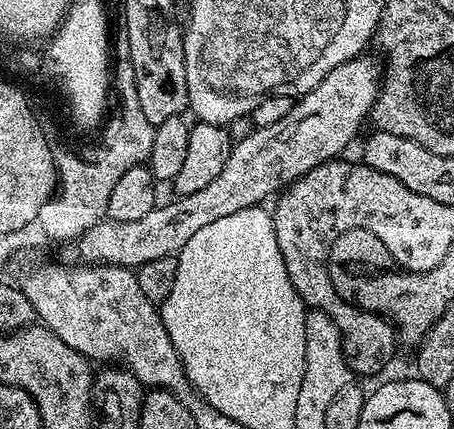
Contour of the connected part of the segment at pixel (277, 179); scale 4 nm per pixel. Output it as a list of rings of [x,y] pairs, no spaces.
[[[363,53],[354,59],[344,61],[344,65],[336,65],[336,69],[332,69],[332,73],[328,73],[328,77],[324,77],[324,81],[316,85],[316,89],[301,96],[295,102],[294,108],[283,119],[276,121],[276,125],[254,127],[248,137],[237,140],[231,146],[228,161],[224,161],[224,169],[220,169],[220,174],[208,185],[204,185],[204,189],[199,189],[191,195],[178,195],[163,207],[162,204],[155,205],[148,214],[140,217],[140,221],[103,221],[92,225],[92,229],[85,231],[79,239],[73,240],[72,248],[74,247],[74,255],[78,258],[75,260],[82,265],[107,263],[113,267],[137,269],[148,261],[159,260],[169,255],[177,256],[178,252],[184,249],[184,245],[188,245],[188,241],[204,226],[211,225],[212,221],[231,216],[242,209],[257,208],[258,203],[264,202],[269,195],[277,196],[301,175],[316,169],[316,165],[339,158],[345,152],[342,150],[354,138],[359,138],[358,130],[361,129],[362,122],[365,124],[369,120],[370,111],[382,85],[383,74],[383,64],[379,60],[377,63],[370,53]]]

